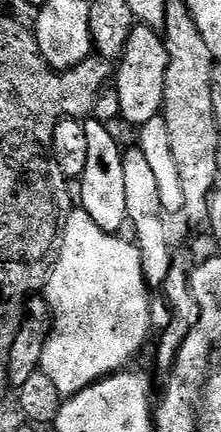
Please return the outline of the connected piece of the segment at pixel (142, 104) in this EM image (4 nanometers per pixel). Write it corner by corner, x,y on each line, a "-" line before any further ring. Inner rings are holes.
134,26
127,38
119,63
115,68
115,84
117,80
117,104
121,107
121,116
129,124
140,126
155,118
162,111
163,86
167,74
167,46
159,35
158,29

